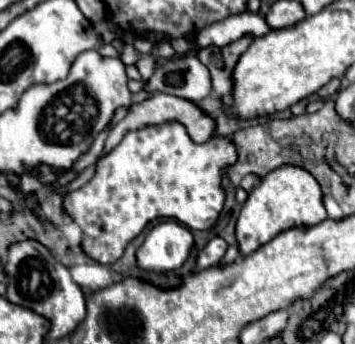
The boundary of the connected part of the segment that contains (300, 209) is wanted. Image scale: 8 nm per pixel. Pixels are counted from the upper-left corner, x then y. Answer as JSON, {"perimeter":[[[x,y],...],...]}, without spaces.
{"perimeter":[[[281,165],[267,173],[259,185],[249,193],[249,199],[241,207],[241,215],[237,219],[237,245],[243,255],[249,255],[257,247],[271,241],[277,233],[291,227],[309,227],[327,219],[327,211],[323,205],[323,193],[315,177],[303,167]]]}

